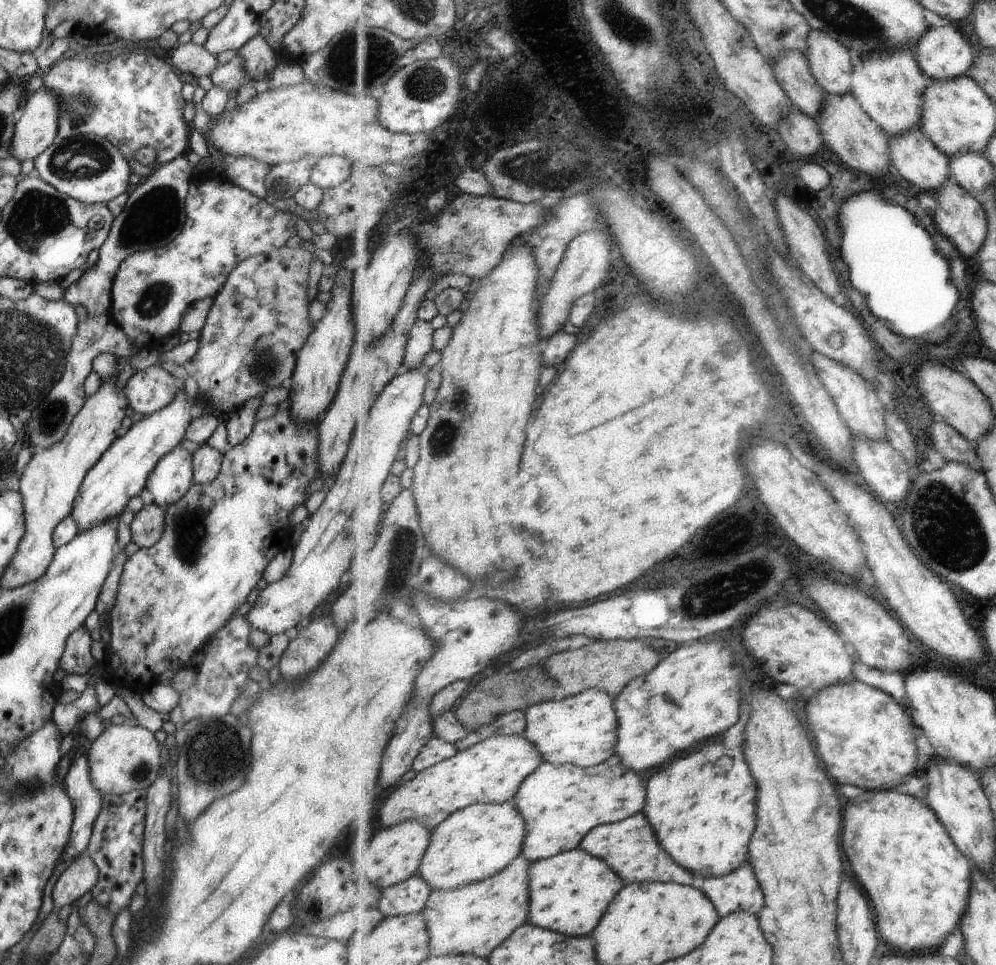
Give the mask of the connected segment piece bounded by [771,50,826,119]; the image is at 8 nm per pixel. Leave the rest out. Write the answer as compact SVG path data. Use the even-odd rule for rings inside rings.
M787 50L787 53L771 62L776 78L791 96L796 108L817 119L823 107L826 90L814 76L806 54Z

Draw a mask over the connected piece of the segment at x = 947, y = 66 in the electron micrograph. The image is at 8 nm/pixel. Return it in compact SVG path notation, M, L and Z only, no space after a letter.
M954 22L930 27L917 44L917 52L920 66L934 80L968 75L978 54Z

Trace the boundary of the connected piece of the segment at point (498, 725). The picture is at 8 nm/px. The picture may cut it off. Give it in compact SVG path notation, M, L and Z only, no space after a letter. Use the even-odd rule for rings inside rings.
M508 713L506 716L499 717L491 725L480 727L474 733L468 735L464 740L461 740L459 743L455 743L455 745L460 751L465 751L492 737L499 737L502 735L524 735L528 723L527 713Z

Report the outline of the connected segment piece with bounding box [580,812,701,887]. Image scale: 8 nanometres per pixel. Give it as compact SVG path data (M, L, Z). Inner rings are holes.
M642 812L628 818L628 820L595 828L587 834L580 849L607 862L624 878L623 882L628 886L634 882L638 882L638 884L664 882L694 887L701 881L697 875L676 862L670 853L660 846L651 820L646 818Z

